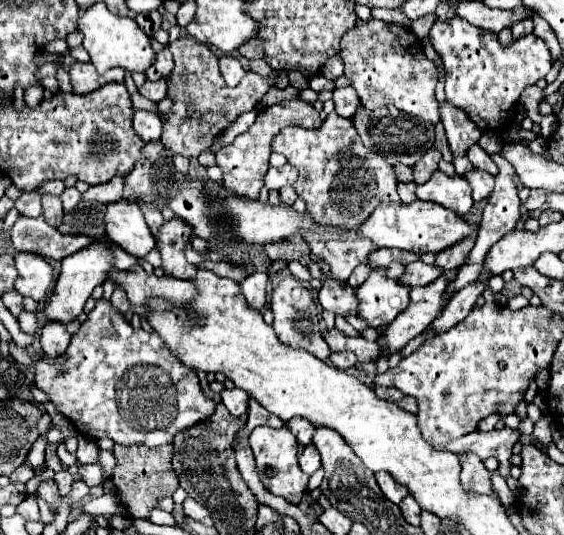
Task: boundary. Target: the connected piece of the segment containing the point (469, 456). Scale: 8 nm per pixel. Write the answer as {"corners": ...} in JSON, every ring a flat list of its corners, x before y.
{"corners":[[461,453,459,461,461,461,461,485,469,489,469,493,489,495,497,499,491,485,491,471,485,467,485,463,473,453]]}

